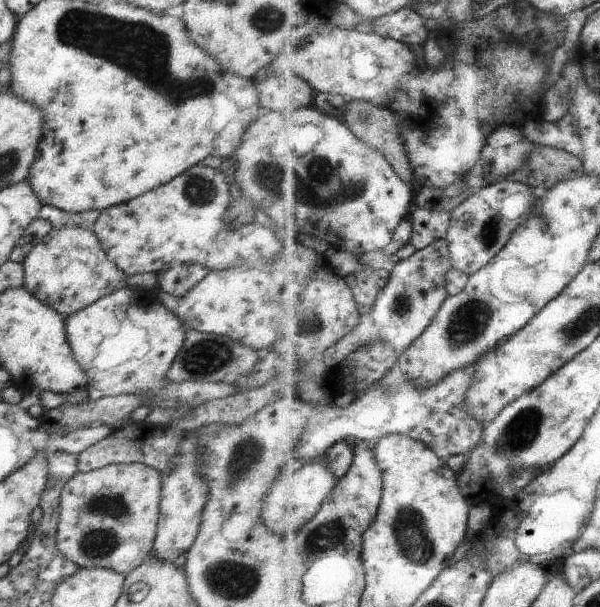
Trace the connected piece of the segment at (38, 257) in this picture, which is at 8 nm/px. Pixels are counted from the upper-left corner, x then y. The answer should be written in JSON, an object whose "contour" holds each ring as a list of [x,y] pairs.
{"contour":[[[53,228],[23,262],[23,287],[64,318],[128,286],[127,275],[110,262],[91,229]]]}

